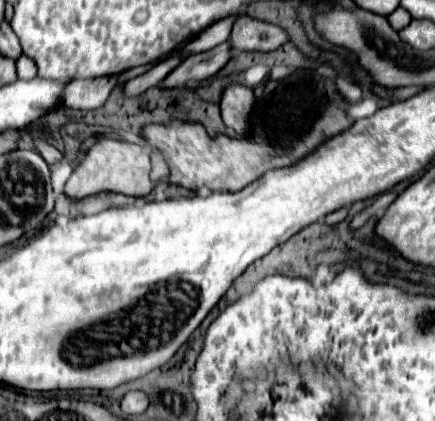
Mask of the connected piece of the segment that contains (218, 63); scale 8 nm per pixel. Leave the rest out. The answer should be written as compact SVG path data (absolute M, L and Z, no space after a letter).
M223 42L207 52L199 52L197 56L189 56L179 64L163 82L165 88L183 86L189 80L205 80L215 76L227 62L231 60L231 42Z

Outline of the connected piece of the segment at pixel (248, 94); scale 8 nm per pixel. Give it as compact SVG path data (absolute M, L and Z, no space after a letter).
M229 84L219 100L221 118L225 126L233 128L239 136L245 136L247 132L247 116L253 108L253 90L243 84Z

